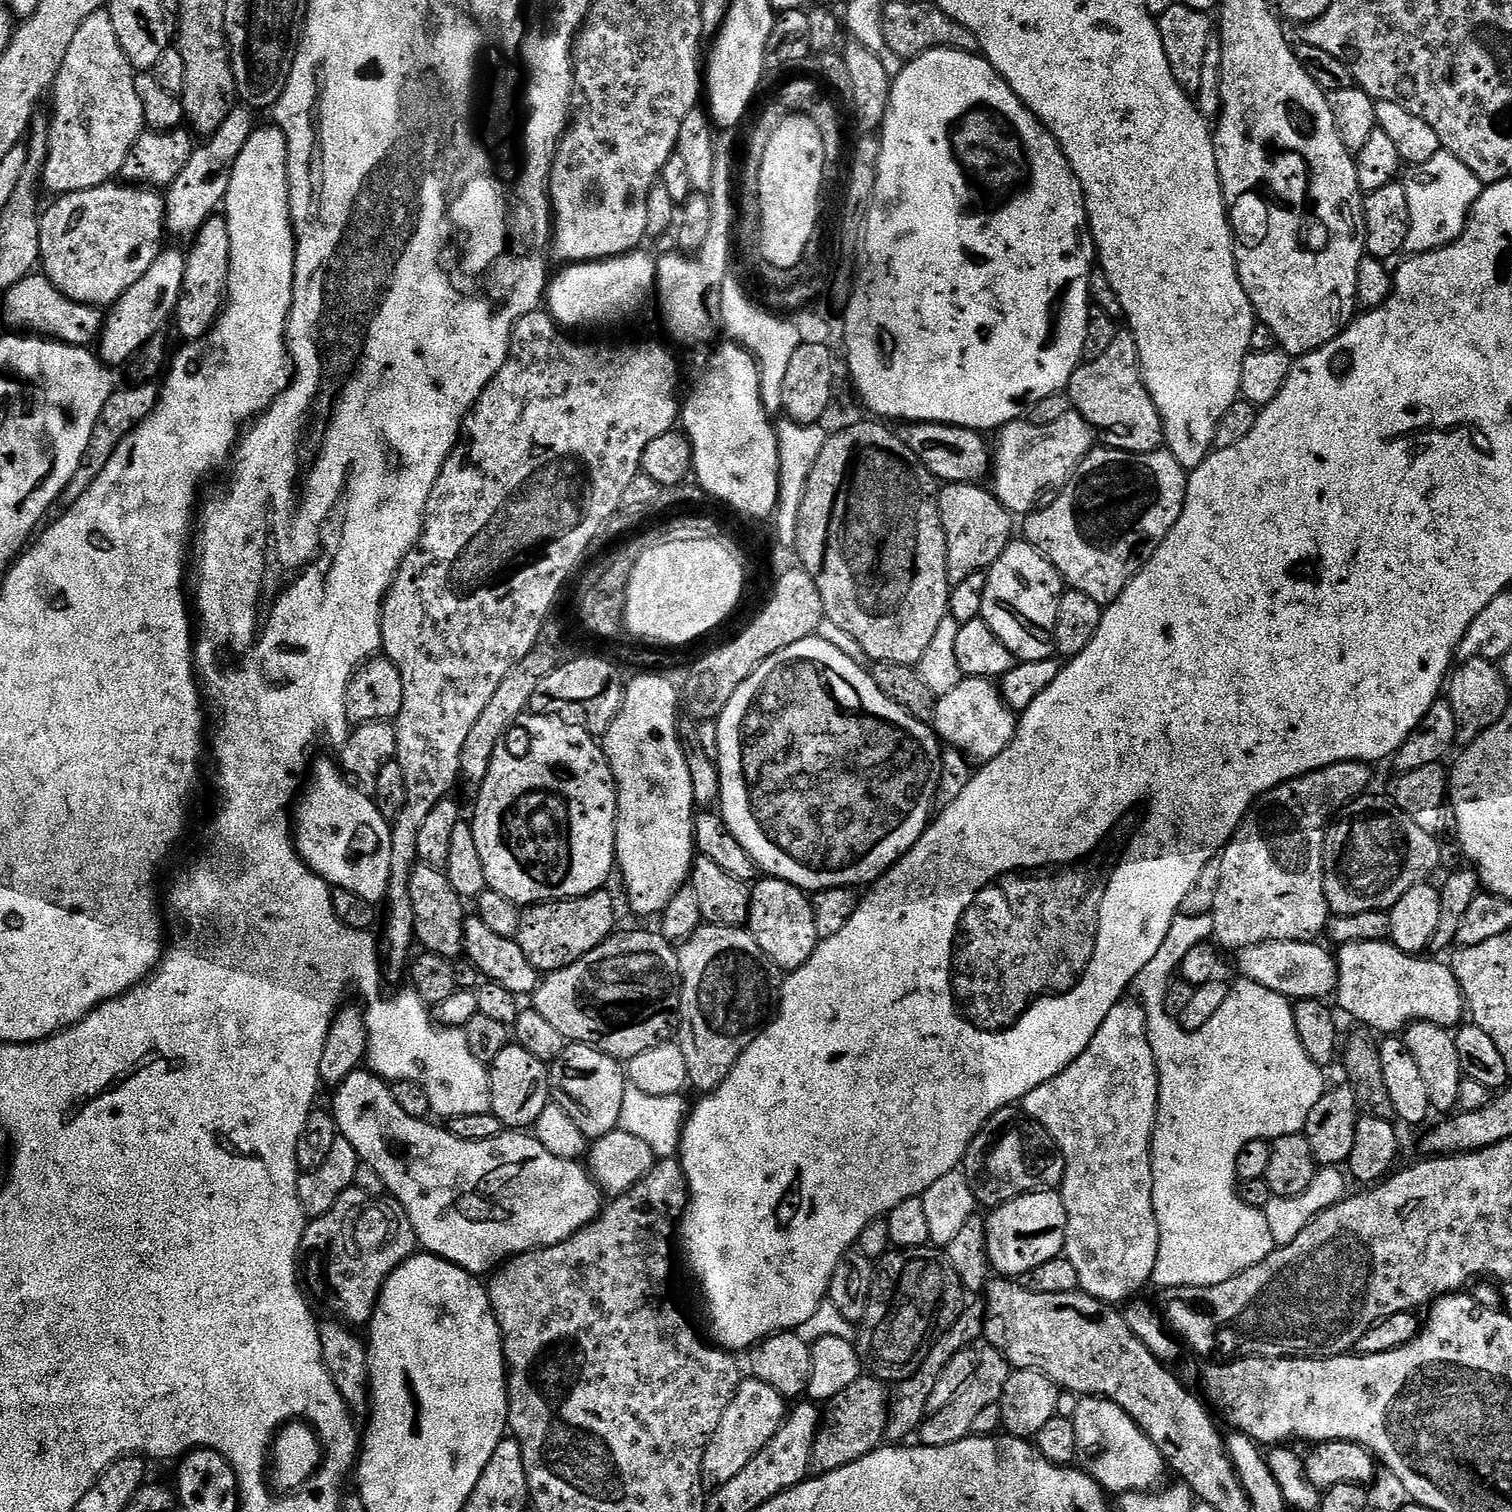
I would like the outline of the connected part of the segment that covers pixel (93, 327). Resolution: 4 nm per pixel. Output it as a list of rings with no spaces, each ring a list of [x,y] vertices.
[[[31,274],[22,278],[5,293],[2,303],[4,320],[12,327],[9,329],[56,340],[59,344],[88,348],[99,341],[100,333],[104,331],[105,313],[101,309],[66,298],[66,294],[59,292],[43,274]]]

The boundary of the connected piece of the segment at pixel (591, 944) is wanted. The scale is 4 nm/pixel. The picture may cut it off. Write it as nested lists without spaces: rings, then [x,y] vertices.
[[[608,890],[591,892],[578,898],[569,900],[553,900],[547,904],[533,904],[525,907],[520,914],[518,930],[515,934],[515,940],[518,946],[522,946],[522,954],[530,958],[530,966],[534,966],[536,971],[541,974],[557,972],[590,954],[601,942],[607,940],[609,936],[617,931],[616,925],[616,904],[612,901],[612,896]]]

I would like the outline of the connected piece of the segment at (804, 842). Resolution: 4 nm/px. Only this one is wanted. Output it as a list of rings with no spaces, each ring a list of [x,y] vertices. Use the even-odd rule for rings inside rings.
[[[820,636],[806,638],[802,642],[794,642],[794,646],[786,646],[786,650],[778,650],[770,658],[763,660],[734,690],[734,698],[726,702],[726,710],[722,710],[717,723],[718,758],[716,766],[720,770],[720,799],[718,811],[723,816],[730,834],[750,854],[761,873],[777,880],[785,880],[795,888],[803,888],[805,893],[815,894],[823,888],[851,888],[853,886],[871,886],[888,871],[892,865],[912,849],[928,829],[934,816],[936,802],[936,779],[940,776],[941,741],[935,731],[927,723],[919,721],[900,705],[886,696],[875,684],[871,671],[865,665],[854,662],[854,658],[846,658],[842,650],[830,646]]]

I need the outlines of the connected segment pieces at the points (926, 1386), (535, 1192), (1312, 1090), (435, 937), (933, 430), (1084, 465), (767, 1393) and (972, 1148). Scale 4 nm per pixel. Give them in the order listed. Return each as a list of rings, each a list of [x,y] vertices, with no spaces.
[[[969,1303],[964,1311],[960,1313],[960,1317],[954,1322],[954,1326],[950,1326],[950,1330],[946,1330],[946,1334],[942,1334],[942,1338],[930,1350],[930,1354],[924,1360],[923,1364],[915,1369],[913,1376],[908,1376],[900,1385],[897,1386],[896,1392],[891,1393],[890,1403],[888,1405],[888,1427],[886,1436],[892,1442],[904,1442],[908,1435],[915,1433],[920,1425],[926,1419],[928,1412],[928,1403],[930,1402],[930,1394],[934,1394],[934,1382],[938,1382],[938,1378],[942,1374],[942,1370],[950,1362],[950,1358],[954,1358],[954,1354],[958,1354],[963,1348],[975,1345],[984,1334],[984,1306],[983,1303]]]
[[[357,1070],[350,1073],[343,1082],[335,1085],[333,1092],[336,1093],[332,1096],[330,1111],[333,1118],[336,1119],[337,1133],[343,1140],[350,1142],[350,1146],[354,1146],[354,1150],[360,1155],[361,1161],[369,1164],[374,1170],[374,1174],[378,1174],[378,1178],[382,1178],[387,1195],[408,1215],[408,1221],[414,1230],[419,1247],[425,1253],[440,1256],[442,1259],[450,1261],[451,1264],[457,1264],[459,1268],[465,1268],[470,1273],[485,1272],[488,1274],[511,1257],[521,1256],[523,1252],[532,1252],[535,1248],[554,1246],[558,1242],[570,1238],[579,1228],[586,1227],[602,1211],[601,1190],[592,1179],[592,1173],[588,1171],[587,1167],[580,1160],[567,1160],[550,1154],[550,1150],[546,1150],[546,1146],[542,1146],[542,1142],[538,1142],[535,1135],[529,1134],[527,1131],[505,1130],[486,1142],[459,1140],[456,1135],[448,1131],[447,1127],[440,1125],[439,1128],[438,1125],[432,1124],[433,1122],[428,1120],[410,1118],[410,1114],[406,1114],[406,1110],[402,1110],[402,1106],[398,1106],[398,1102],[394,1102],[391,1087],[371,1070]]]
[[[1177,913],[1174,922],[1171,923],[1170,931],[1166,934],[1166,939],[1162,942],[1161,949],[1154,954],[1150,962],[1138,974],[1134,985],[1134,992],[1137,997],[1144,996],[1142,1007],[1148,1016],[1148,1041],[1150,1050],[1154,1054],[1154,1062],[1158,1070],[1158,1102],[1156,1103],[1156,1122],[1152,1126],[1152,1173],[1154,1174],[1154,1214],[1158,1222],[1158,1258],[1154,1262],[1151,1283],[1157,1284],[1157,1289],[1166,1288],[1209,1288],[1218,1286],[1230,1278],[1240,1275],[1247,1268],[1252,1268],[1258,1262],[1262,1262],[1272,1251],[1277,1248],[1274,1238],[1270,1235],[1270,1225],[1266,1222],[1263,1211],[1254,1206],[1246,1206],[1242,1202],[1238,1191],[1238,1181],[1236,1179],[1236,1163],[1238,1153],[1246,1142],[1255,1140],[1276,1140],[1279,1136],[1299,1136],[1303,1133],[1306,1126],[1306,1118],[1310,1118],[1310,1110],[1318,1103],[1318,1098],[1326,1091],[1324,1084],[1325,1074],[1322,1068],[1315,1064],[1303,1049],[1302,1042],[1299,1041],[1298,1031],[1295,1029],[1293,1001],[1282,994],[1275,994],[1274,990],[1268,990],[1264,986],[1259,986],[1253,980],[1243,978],[1237,979],[1236,984],[1229,987],[1226,1001],[1222,1002],[1222,1007],[1202,1026],[1201,1030],[1186,1032],[1180,1027],[1179,1023],[1170,1015],[1164,1012],[1164,995],[1172,979],[1177,975],[1181,966],[1182,959],[1186,954],[1198,944],[1209,941],[1214,934],[1213,918],[1210,914],[1206,915],[1182,915]]]
[[[417,865],[408,883],[408,893],[411,905],[414,907],[415,941],[419,947],[423,951],[451,960],[457,959],[456,956],[461,957],[464,949],[465,905],[454,888],[450,886],[443,871],[428,865]]]
[[[904,422],[899,425],[898,435],[900,441],[912,451],[914,458],[918,458],[918,462],[922,462],[922,466],[926,466],[926,470],[930,470],[937,481],[944,484],[974,484],[989,475],[992,466],[990,444],[975,428]]]
[[[1093,447],[1067,484],[1055,493],[1056,500],[1023,517],[1023,539],[1055,566],[1071,591],[1086,594],[1101,606],[1113,604],[1178,522],[1188,478],[1178,458],[1167,450],[1123,452]]]
[[[755,1378],[741,1379],[736,1388],[730,1406],[726,1406],[726,1414],[722,1414],[722,1422],[718,1422],[718,1430],[710,1438],[704,1455],[704,1479],[719,1486],[730,1482],[734,1474],[741,1472],[753,1458],[778,1434],[784,1424],[786,1415],[785,1397],[774,1390],[774,1386],[766,1386],[766,1382]]]
[[[1015,1107],[1004,1108],[986,1121],[980,1133],[970,1142],[962,1161],[962,1171],[973,1188],[977,1205],[984,1207],[985,1204],[985,1209],[991,1210],[999,1204],[1010,1202],[1014,1190],[1021,1193],[1035,1189],[1036,1184],[1030,1174],[1024,1144],[1024,1140],[1030,1139],[1035,1132],[1038,1132],[1037,1125]]]

